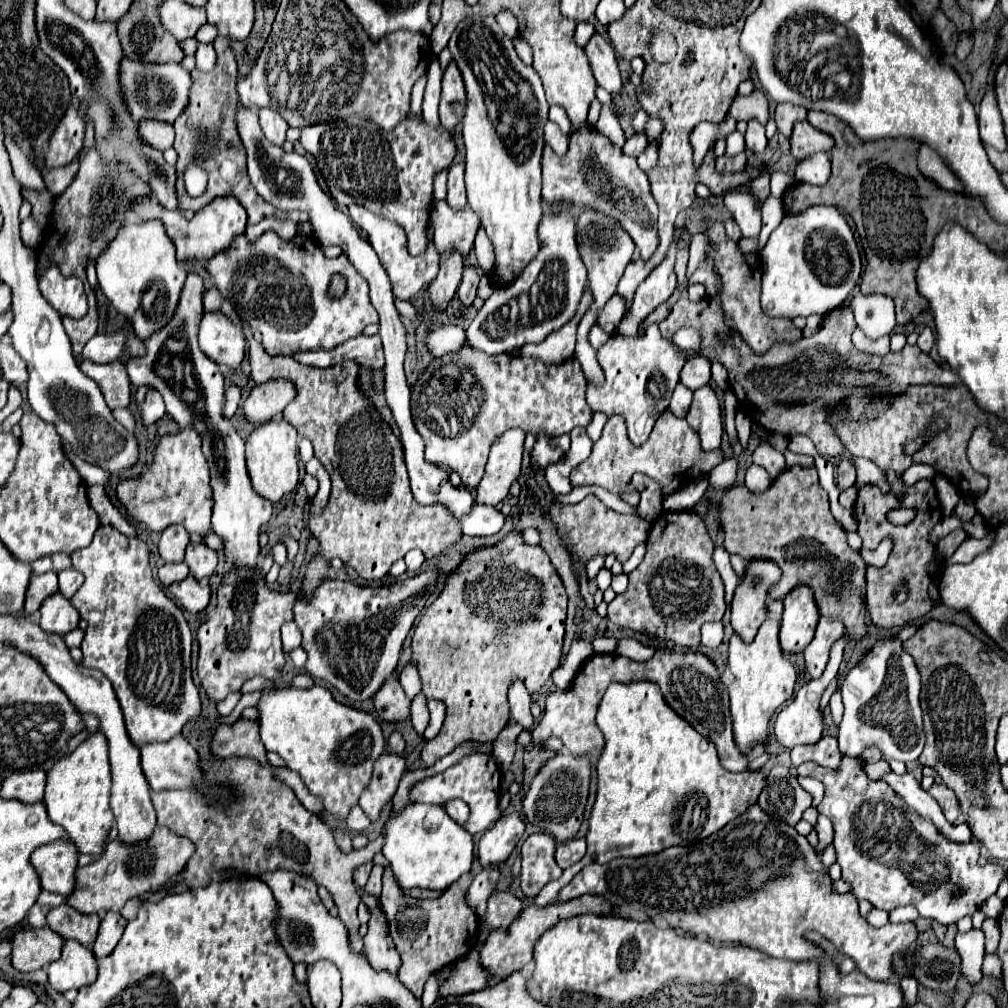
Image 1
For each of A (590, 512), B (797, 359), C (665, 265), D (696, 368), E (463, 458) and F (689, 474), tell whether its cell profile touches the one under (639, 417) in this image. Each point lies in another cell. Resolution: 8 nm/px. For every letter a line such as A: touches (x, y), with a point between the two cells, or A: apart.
A: apart
B: touches (662, 336)
C: touches (626, 336)
D: touches (682, 368)
E: touches (586, 400)
F: touches (626, 426)

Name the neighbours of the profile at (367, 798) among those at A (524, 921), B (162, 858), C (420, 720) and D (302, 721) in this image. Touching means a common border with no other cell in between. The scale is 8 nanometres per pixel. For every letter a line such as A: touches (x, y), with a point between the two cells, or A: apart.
A: apart
B: apart
C: apart
D: touches (371, 776)

